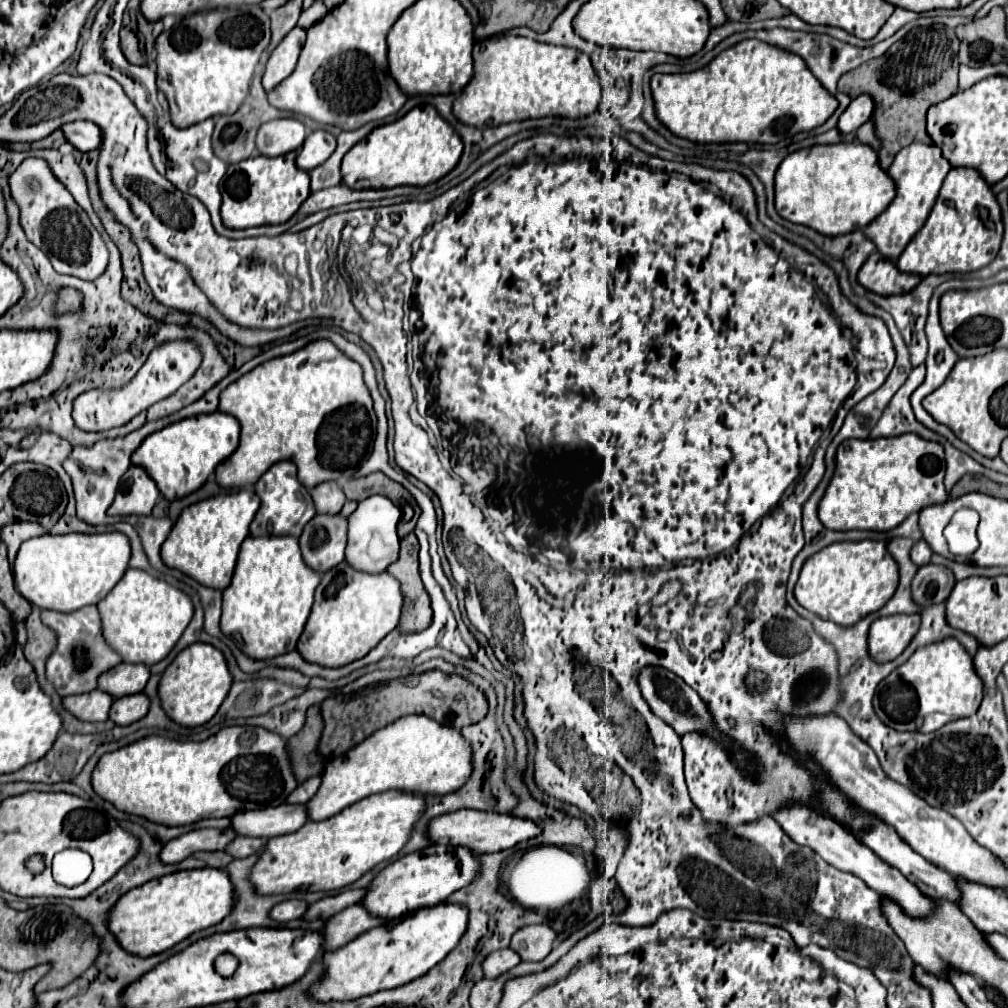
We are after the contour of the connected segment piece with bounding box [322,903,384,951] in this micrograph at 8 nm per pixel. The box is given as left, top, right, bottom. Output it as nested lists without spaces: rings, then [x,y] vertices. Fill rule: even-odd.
[[[360,903],[346,907],[344,911],[336,913],[334,917],[330,917],[324,923],[322,935],[324,935],[324,943],[328,943],[328,951],[338,949],[342,945],[346,945],[348,941],[352,941],[354,937],[358,937],[360,933],[384,925],[382,919],[372,917]]]

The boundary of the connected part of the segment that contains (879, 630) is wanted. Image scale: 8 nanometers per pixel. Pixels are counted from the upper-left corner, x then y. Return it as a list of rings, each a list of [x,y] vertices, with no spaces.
[[[892,615],[880,617],[868,631],[868,653],[878,663],[896,659],[912,641],[920,627],[920,615]]]

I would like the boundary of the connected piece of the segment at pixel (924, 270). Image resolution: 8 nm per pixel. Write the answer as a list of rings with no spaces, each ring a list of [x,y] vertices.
[[[950,169],[946,175],[938,199],[924,223],[914,235],[908,247],[896,261],[898,271],[926,277],[942,273],[972,273],[986,267],[998,253],[1002,241],[1002,217],[1000,205],[988,183],[974,169]]]

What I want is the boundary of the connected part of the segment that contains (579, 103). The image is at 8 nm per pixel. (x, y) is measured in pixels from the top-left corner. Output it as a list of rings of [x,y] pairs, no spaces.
[[[494,35],[492,39],[484,39],[474,43],[474,73],[464,91],[454,99],[452,113],[464,125],[470,127],[498,127],[510,121],[538,119],[538,117],[570,117],[580,119],[598,109],[602,97],[602,85],[596,77],[594,65],[588,55],[572,47],[560,45],[544,45],[526,37],[516,35]]]

